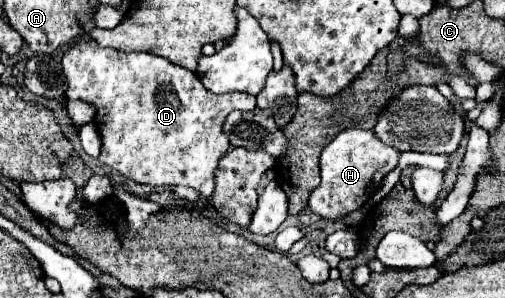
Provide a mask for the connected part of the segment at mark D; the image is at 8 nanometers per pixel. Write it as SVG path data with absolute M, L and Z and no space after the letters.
M84 29L80 41L62 55L62 67L68 77L68 99L84 99L96 107L94 125L102 137L98 161L116 169L120 175L144 185L184 185L204 197L214 193L214 169L228 151L228 137L222 133L224 117L234 109L254 109L256 97L248 93L214 95L204 89L194 71L172 65L150 53L122 53L100 47Z

